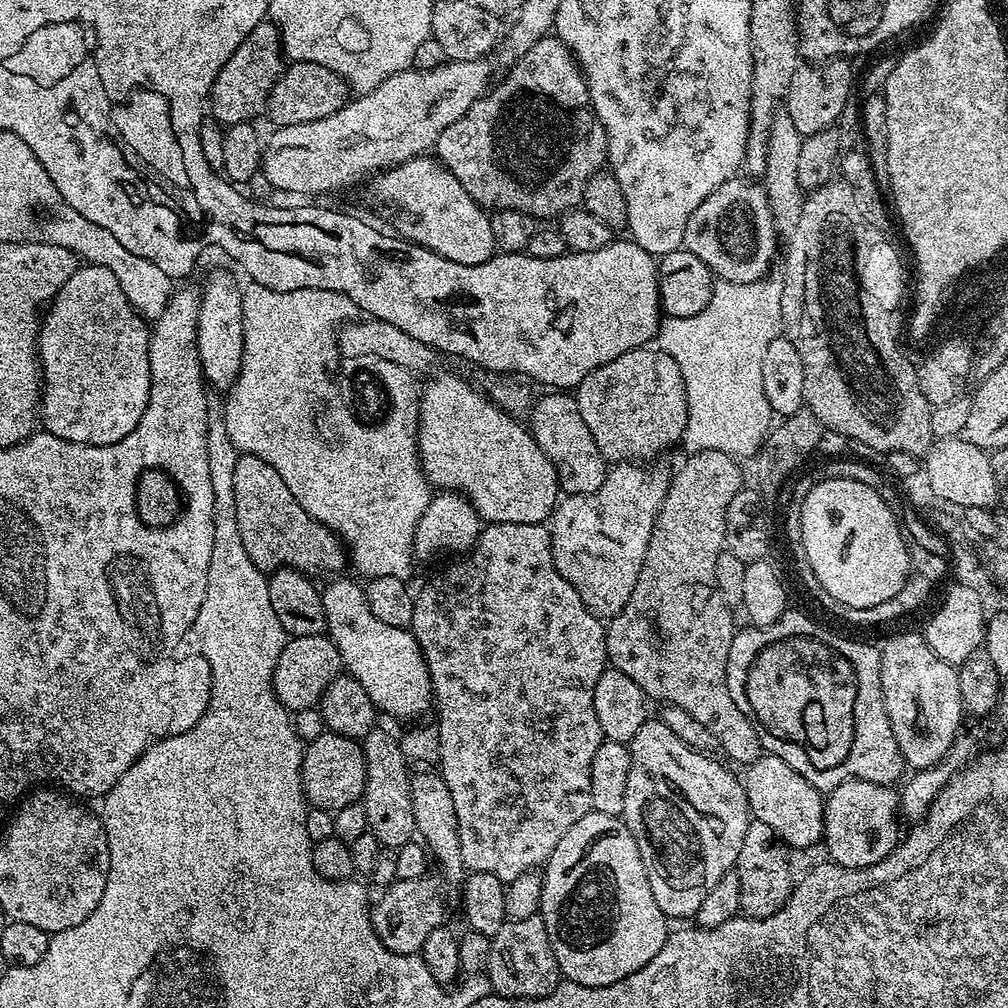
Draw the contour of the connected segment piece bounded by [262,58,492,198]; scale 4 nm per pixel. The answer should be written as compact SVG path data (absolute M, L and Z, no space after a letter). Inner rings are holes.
M491 59L453 60L434 69L405 70L386 78L374 90L349 99L334 114L318 118L318 122L302 122L298 126L276 128L273 136L267 137L262 148L262 170L279 192L301 192L304 198L316 198L319 192L336 192L348 188L359 180L367 181L373 174L396 164L405 164L416 156L425 155L435 149L436 139L445 135L448 127L462 118L474 106L474 102L485 95L492 76Z

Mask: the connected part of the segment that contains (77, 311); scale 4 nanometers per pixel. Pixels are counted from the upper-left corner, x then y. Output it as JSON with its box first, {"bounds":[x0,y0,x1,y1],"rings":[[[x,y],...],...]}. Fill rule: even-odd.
{"bounds":[36,263,150,446],"rings":[[[90,263],[77,267],[76,272],[70,274],[70,278],[66,278],[64,285],[56,291],[56,295],[47,305],[40,321],[40,335],[36,338],[36,354],[40,361],[40,375],[42,377],[38,416],[42,421],[43,431],[54,434],[66,442],[93,444],[94,446],[106,446],[126,438],[126,434],[130,434],[130,430],[134,430],[134,426],[138,426],[138,422],[142,418],[142,410],[146,410],[146,402],[150,398],[149,335],[149,325],[143,316],[137,314],[134,306],[130,304],[130,298],[126,298],[126,294],[122,294],[122,286],[118,286],[118,278],[114,278],[114,274],[110,274],[110,270]]]}

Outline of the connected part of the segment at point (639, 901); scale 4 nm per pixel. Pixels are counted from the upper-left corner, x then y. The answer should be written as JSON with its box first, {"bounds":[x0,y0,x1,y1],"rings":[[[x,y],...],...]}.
{"bounds":[538,811,669,988],"rings":[[[590,811],[578,818],[578,822],[562,834],[562,842],[554,846],[548,863],[543,865],[542,879],[544,885],[538,914],[546,922],[554,958],[558,958],[561,977],[567,983],[591,988],[610,986],[642,970],[642,966],[646,966],[668,941],[669,917],[658,910],[658,902],[654,902],[654,890],[650,890],[650,878],[646,878],[638,842],[634,842],[634,834],[630,834],[621,817]]]}

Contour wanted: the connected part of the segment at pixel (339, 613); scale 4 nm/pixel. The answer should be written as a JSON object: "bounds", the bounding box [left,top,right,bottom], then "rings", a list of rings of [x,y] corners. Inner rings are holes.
{"bounds":[320,578,434,722],"rings":[[[332,578],[328,585],[323,585],[322,591],[320,593],[320,597],[322,598],[322,606],[326,610],[326,614],[328,615],[328,631],[327,635],[332,637],[332,641],[334,642],[334,646],[338,646],[338,650],[340,651],[340,663],[342,665],[343,671],[347,673],[347,675],[354,677],[354,679],[362,686],[362,690],[366,690],[366,694],[370,694],[370,700],[374,702],[374,706],[381,712],[389,712],[390,715],[393,716],[396,720],[412,720],[408,722],[416,722],[421,718],[427,717],[424,716],[433,711],[434,708],[434,697],[432,695],[432,679],[430,678],[430,674],[428,673],[428,667],[426,666],[426,662],[424,661],[424,655],[422,654],[422,650],[418,646],[418,642],[416,641],[415,636],[412,635],[411,631],[408,628],[399,628],[398,626],[390,626],[386,622],[382,622],[378,617],[375,616],[374,610],[370,610],[370,606],[368,605],[368,594],[367,591],[363,587],[360,588],[355,584],[352,580],[340,580],[344,578]]]}

